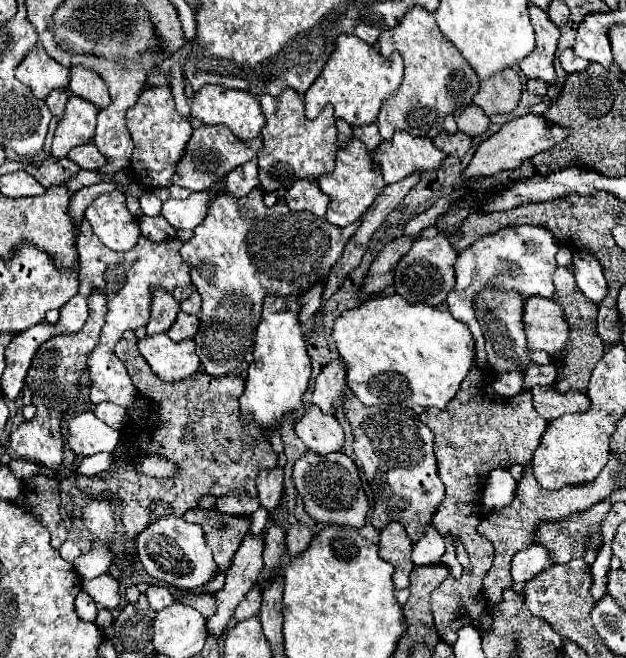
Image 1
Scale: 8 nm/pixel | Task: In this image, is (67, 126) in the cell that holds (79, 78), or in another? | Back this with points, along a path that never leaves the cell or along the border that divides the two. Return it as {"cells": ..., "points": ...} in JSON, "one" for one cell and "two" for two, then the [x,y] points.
{"cells":"two","points":[[70,93],[74,93],[74,95],[77,95],[79,98],[86,99],[87,102],[93,103],[99,110]]}

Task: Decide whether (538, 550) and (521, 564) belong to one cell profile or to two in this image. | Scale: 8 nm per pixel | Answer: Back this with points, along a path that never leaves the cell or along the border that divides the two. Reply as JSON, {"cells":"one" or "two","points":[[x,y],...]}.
{"cells":"one","points":[[533,562]]}

